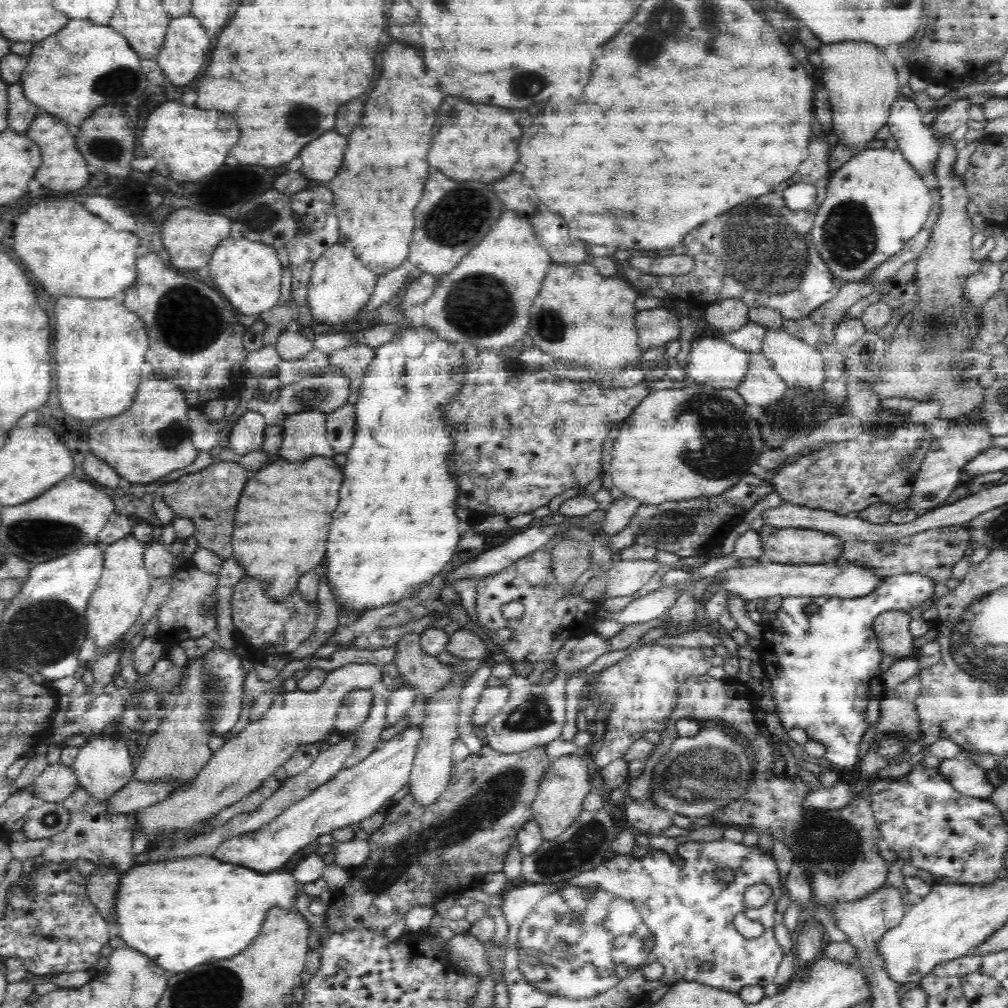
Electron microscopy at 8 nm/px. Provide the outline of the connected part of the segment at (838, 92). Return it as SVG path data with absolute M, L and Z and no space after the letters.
M842 41L824 44L820 48L822 78L830 92L834 133L855 154L868 150L867 143L876 139L878 130L886 125L889 107L900 96L898 75L894 65L888 62L884 48L860 41Z

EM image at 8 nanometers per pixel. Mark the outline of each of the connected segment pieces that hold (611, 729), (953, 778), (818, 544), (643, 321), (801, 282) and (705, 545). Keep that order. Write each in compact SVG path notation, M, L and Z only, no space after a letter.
M652 644L643 646L624 660L602 670L596 678L590 680L594 698L602 703L612 700L613 708L600 727L605 744L594 758L590 758L591 765L602 770L610 762L624 760L628 748L636 739L643 738L647 731L656 732L659 736L675 709L678 688L690 678L708 676L710 668L710 660L701 648L666 648Z
M970 757L943 760L937 770L963 795L990 798L995 787L988 781L986 770L978 767Z
M800 527L775 529L763 547L765 560L791 565L823 564L841 554L836 535Z
M664 307L639 310L637 323L637 345L643 352L666 344L680 336L680 318Z
M812 138L808 152L808 160L800 166L800 174L796 174L792 182L808 182L816 186L817 200L812 207L792 212L784 206L780 190L772 190L772 194L750 198L744 204L734 206L726 214L712 218L712 222L704 222L704 226L692 230L692 234L688 234L684 242L672 246L668 255L693 256L695 266L688 274L668 278L636 271L631 264L632 250L612 248L611 257L619 267L618 276L639 292L648 287L662 288L673 297L686 302L691 309L706 309L711 303L737 298L749 308L773 308L784 319L807 317L823 302L834 298L843 286L841 281L832 275L810 237L814 214L827 195L830 146L824 138Z
M748 472L734 486L717 495L697 495L696 498L656 504L641 503L630 524L618 534L606 538L606 547L612 555L637 544L666 550L681 558L706 554L714 548L722 547L724 538L742 522L754 504L774 491L772 482Z

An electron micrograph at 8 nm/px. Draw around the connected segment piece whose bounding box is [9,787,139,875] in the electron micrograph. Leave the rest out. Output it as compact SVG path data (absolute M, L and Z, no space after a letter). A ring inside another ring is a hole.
M78 787L69 797L63 801L66 809L70 812L70 824L66 830L51 836L32 840L26 837L24 831L15 831L9 835L9 845L12 847L12 856L17 861L27 864L36 856L42 856L45 861L62 862L74 861L77 858L84 858L92 861L100 867L116 867L118 875L123 875L125 871L138 862L132 852L132 838L134 838L134 822L136 813L110 813L108 811L108 799L96 801L92 795Z

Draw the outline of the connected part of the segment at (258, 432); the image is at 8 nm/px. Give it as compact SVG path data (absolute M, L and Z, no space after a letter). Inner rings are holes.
M259 411L244 412L231 428L229 435L231 449L240 455L260 450L266 427L264 416Z

